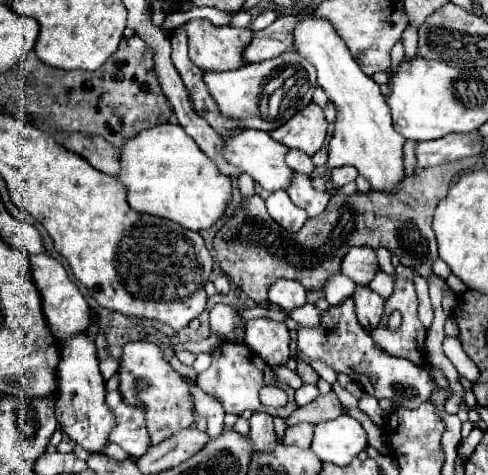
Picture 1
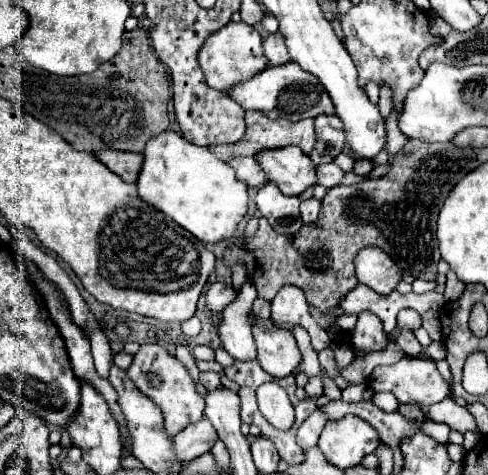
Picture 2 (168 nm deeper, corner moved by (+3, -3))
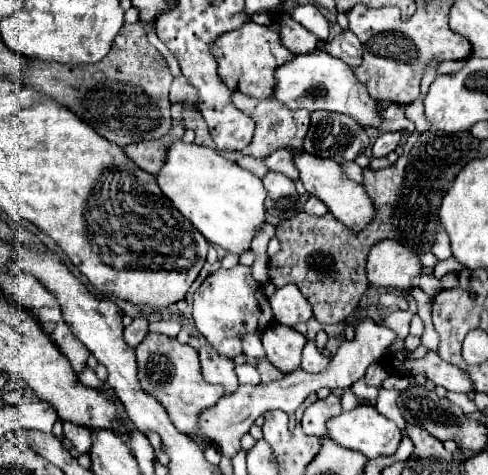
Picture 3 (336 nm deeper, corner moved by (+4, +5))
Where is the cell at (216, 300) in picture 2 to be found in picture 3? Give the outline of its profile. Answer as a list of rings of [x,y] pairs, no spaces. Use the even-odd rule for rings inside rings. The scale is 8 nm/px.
[[[234,266],[230,270],[220,268],[214,274],[210,274],[202,286],[194,292],[194,322],[200,330],[200,334],[210,340],[210,344],[214,344],[214,348],[218,350],[218,354],[234,358],[238,354],[242,354],[242,346],[240,346],[240,338],[246,332],[254,332],[260,334],[262,328],[266,328],[266,324],[270,324],[272,312],[270,312],[270,304],[260,288],[260,284],[256,280],[252,280],[252,274],[248,266]]]

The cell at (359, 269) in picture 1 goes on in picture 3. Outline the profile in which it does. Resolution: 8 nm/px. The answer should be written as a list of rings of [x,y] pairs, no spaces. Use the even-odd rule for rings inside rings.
[[[382,240],[368,252],[366,274],[370,288],[406,290],[412,286],[414,276],[420,274],[420,268],[422,264],[418,256],[396,240]]]

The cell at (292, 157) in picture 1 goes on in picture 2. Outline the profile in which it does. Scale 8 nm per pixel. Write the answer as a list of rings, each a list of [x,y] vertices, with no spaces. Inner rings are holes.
[[[321,164],[317,166],[317,178],[319,178],[319,184],[323,184],[325,188],[333,188],[337,184],[341,184],[345,172],[337,166],[337,164]]]

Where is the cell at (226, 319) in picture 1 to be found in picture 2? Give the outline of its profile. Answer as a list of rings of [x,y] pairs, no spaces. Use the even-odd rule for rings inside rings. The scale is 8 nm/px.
[[[247,280],[243,284],[243,292],[237,300],[225,310],[223,322],[219,324],[219,338],[223,348],[235,360],[253,360],[255,358],[255,340],[251,334],[251,324],[255,320],[251,312],[251,304],[257,298],[255,284]]]

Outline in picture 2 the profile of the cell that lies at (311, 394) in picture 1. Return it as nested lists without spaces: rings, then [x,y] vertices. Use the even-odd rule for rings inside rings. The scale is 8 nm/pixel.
[[[309,376],[307,384],[305,384],[305,392],[313,398],[313,396],[323,396],[323,382],[321,376]]]

